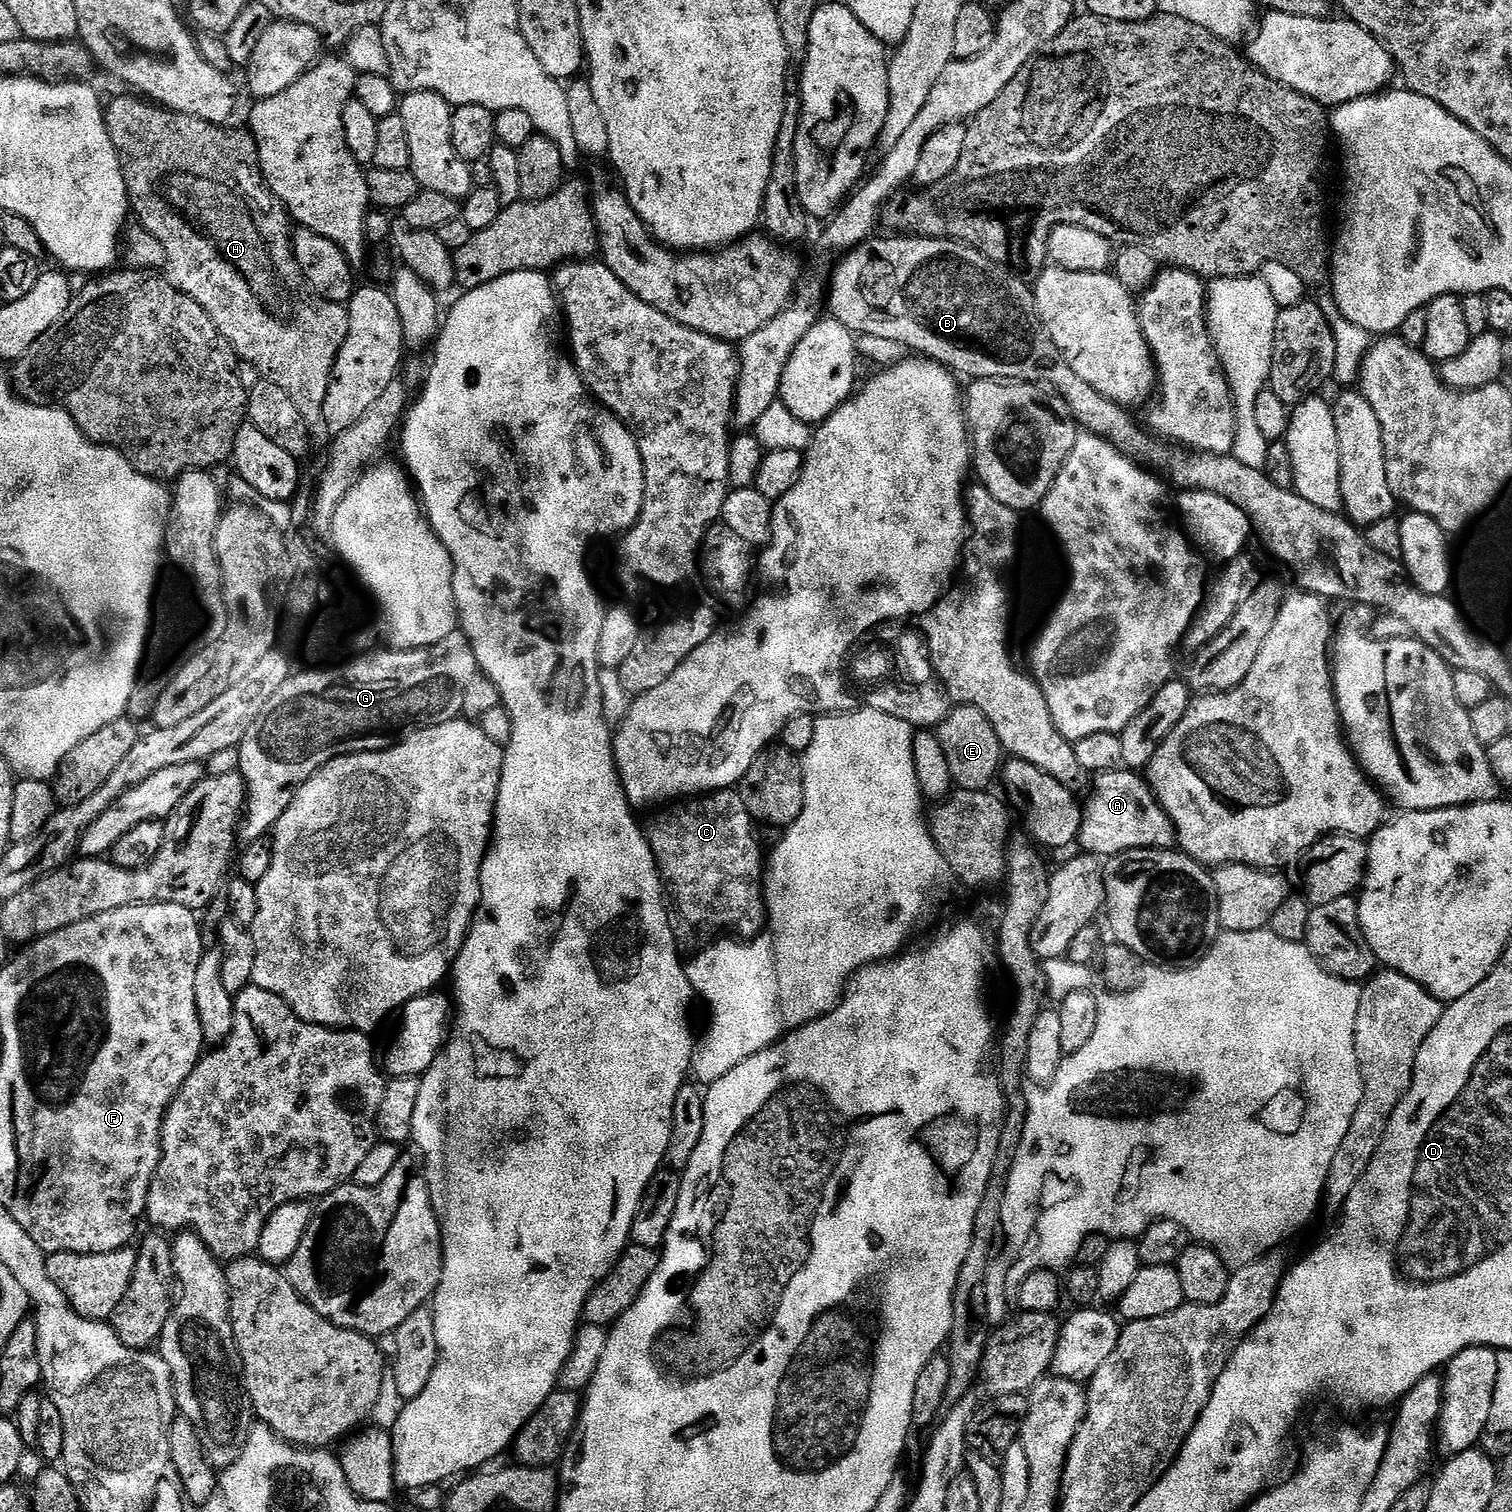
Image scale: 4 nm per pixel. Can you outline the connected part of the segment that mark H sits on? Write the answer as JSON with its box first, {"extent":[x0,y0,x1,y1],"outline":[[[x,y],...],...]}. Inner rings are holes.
{"extent":[104,95,350,426],"outline":[[[128,95],[132,96],[116,96],[112,101],[107,101],[104,109],[104,121],[106,130],[110,134],[110,142],[114,142],[114,150],[120,159],[131,211],[134,216],[137,216],[135,219],[138,224],[158,238],[163,249],[166,250],[163,275],[167,276],[168,281],[177,290],[194,298],[194,302],[198,302],[198,306],[202,306],[202,310],[206,310],[206,314],[210,314],[210,318],[216,323],[220,333],[228,339],[230,346],[243,363],[255,366],[260,371],[261,377],[274,382],[274,386],[282,386],[282,390],[286,390],[286,394],[290,394],[290,402],[294,402],[294,406],[298,406],[298,414],[302,414],[302,418],[307,424],[310,426],[319,425],[324,419],[326,390],[330,390],[332,371],[336,365],[338,350],[342,350],[342,342],[346,342],[346,334],[350,330],[350,318],[345,305],[335,304],[316,295],[304,281],[304,275],[298,270],[298,262],[292,253],[288,209],[269,190],[268,183],[264,180],[256,139],[252,137],[251,131],[244,129],[243,132],[240,128],[232,128],[233,126],[211,124],[202,118],[194,118],[181,112],[169,112],[139,95]]]}

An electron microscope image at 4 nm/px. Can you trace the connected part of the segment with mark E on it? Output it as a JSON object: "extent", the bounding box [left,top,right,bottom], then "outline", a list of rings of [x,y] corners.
{"extent":[938,704,1002,792],"outline":[[[968,704],[953,707],[952,711],[941,724],[938,725],[938,735],[942,742],[942,750],[946,750],[946,760],[950,762],[952,778],[957,789],[965,792],[983,792],[991,789],[992,783],[997,783],[1002,772],[1002,749],[998,742],[998,734],[994,734],[994,726],[982,710],[972,708]]]}

